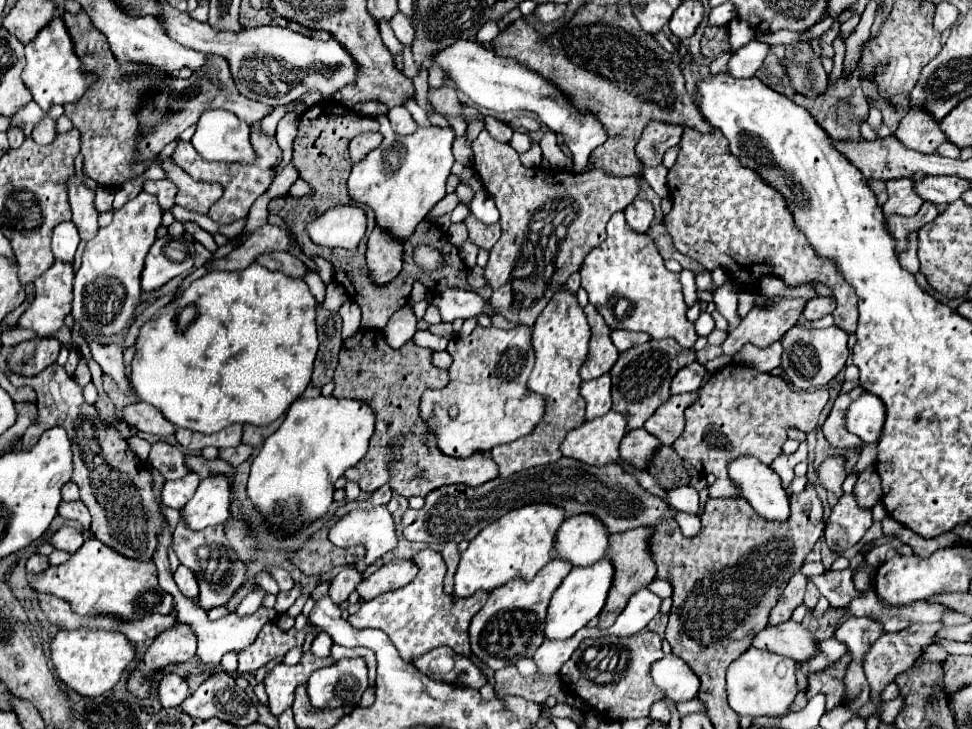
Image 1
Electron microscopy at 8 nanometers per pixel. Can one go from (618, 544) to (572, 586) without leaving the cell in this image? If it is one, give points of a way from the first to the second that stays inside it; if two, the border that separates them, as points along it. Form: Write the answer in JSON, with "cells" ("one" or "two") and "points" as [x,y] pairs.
{"cells":"two","points":[[600,615],[607,603],[607,595],[611,590],[612,578],[614,577],[614,567],[608,558],[605,557]]}

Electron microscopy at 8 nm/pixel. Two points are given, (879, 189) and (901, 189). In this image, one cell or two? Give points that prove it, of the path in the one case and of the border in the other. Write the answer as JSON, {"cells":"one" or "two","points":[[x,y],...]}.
{"cells":"two","points":[[882,207],[887,202],[888,199],[886,183]]}

